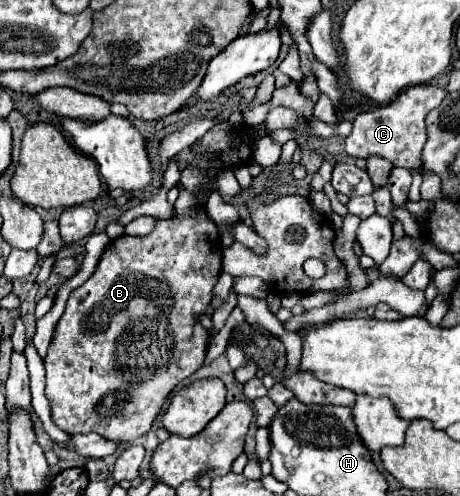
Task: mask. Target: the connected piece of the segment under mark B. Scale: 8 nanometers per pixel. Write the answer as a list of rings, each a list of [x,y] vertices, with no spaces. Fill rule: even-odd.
[[[181,191],[179,199],[175,203],[175,209],[179,213],[177,217],[167,219],[167,221],[159,221],[157,227],[145,237],[121,235],[121,237],[113,239],[105,247],[103,255],[101,255],[101,259],[99,259],[99,263],[95,267],[95,273],[81,287],[71,291],[71,295],[67,299],[65,313],[61,315],[59,323],[55,325],[55,335],[53,335],[53,341],[49,345],[49,353],[47,353],[45,361],[43,361],[45,373],[47,373],[45,395],[47,395],[49,405],[51,405],[51,417],[53,417],[55,425],[61,431],[65,431],[69,435],[95,431],[101,437],[105,437],[109,441],[115,441],[115,443],[133,443],[137,437],[145,435],[151,429],[153,419],[159,415],[161,405],[163,405],[165,397],[173,391],[173,387],[177,383],[181,383],[183,379],[187,379],[189,375],[193,375],[203,365],[207,343],[209,343],[209,333],[207,333],[205,327],[201,327],[201,323],[197,323],[197,317],[207,311],[207,307],[211,303],[211,289],[213,289],[213,285],[215,285],[215,281],[217,281],[217,277],[221,273],[221,241],[219,241],[217,225],[205,213],[193,217],[193,207],[195,205],[197,205],[195,195],[191,195],[189,191]]]

